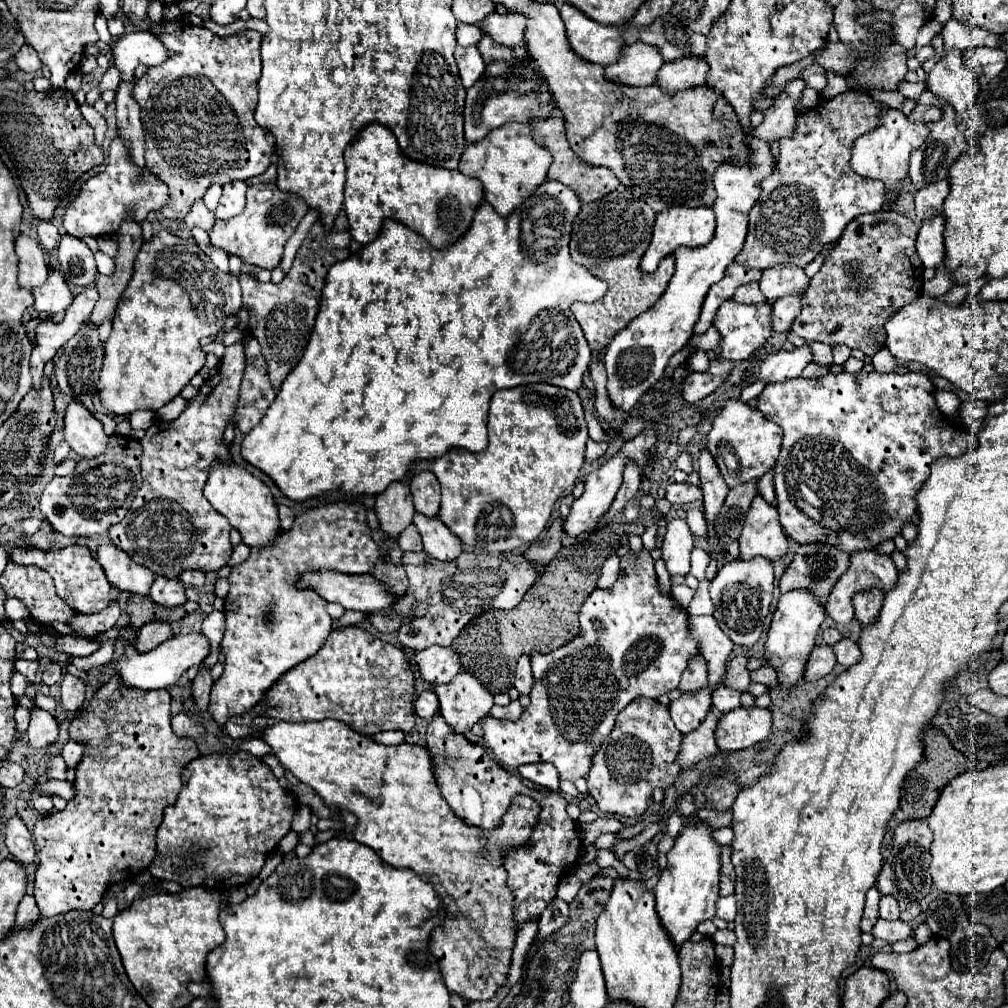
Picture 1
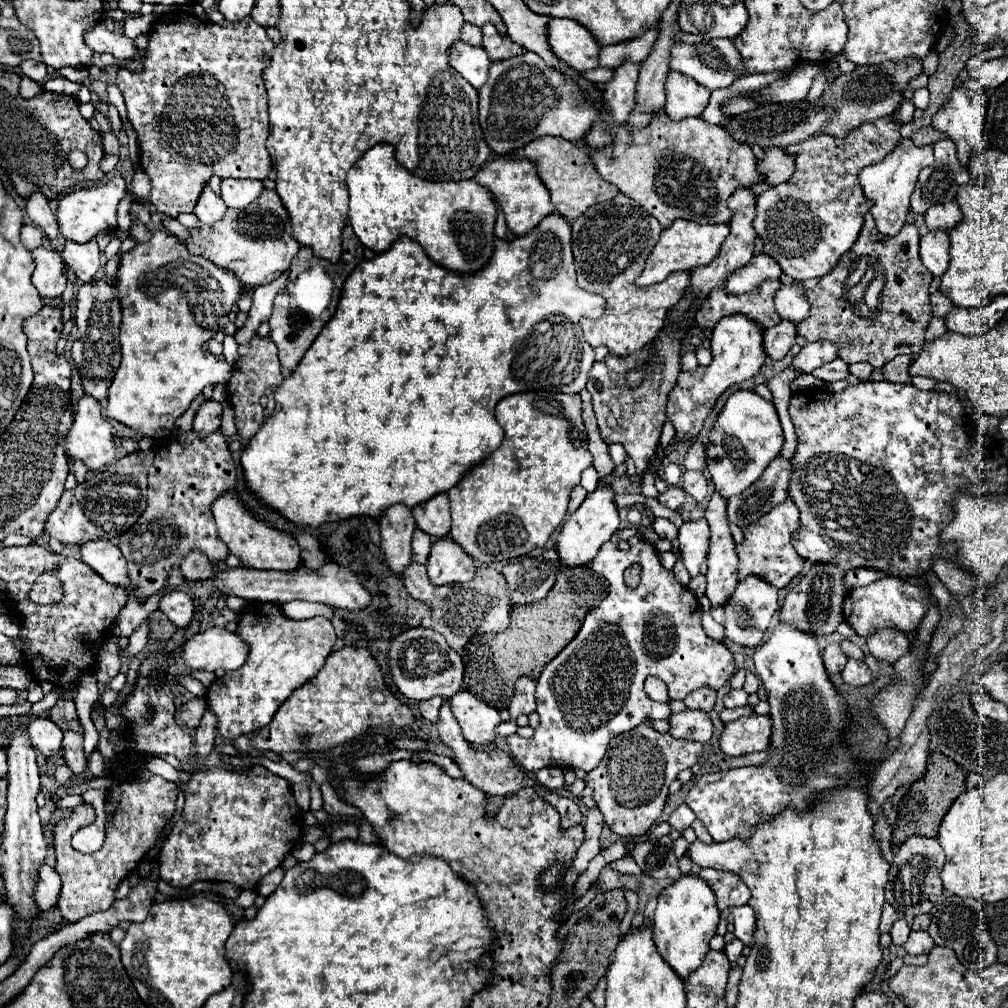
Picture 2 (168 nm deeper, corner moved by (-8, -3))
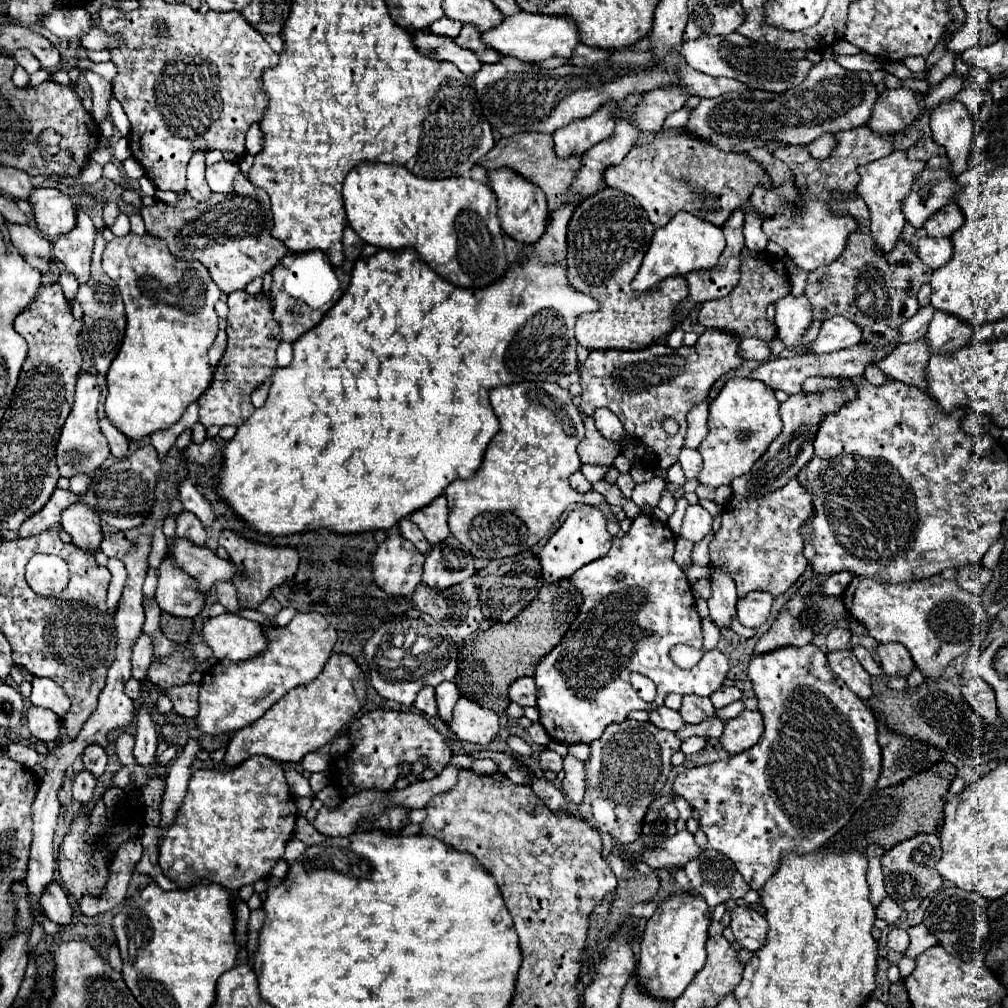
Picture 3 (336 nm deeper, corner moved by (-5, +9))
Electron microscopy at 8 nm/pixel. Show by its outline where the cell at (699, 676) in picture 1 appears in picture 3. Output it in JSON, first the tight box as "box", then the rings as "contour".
{"box":[680,696,716,724],"contour":[[[684,696],[682,698],[680,714],[688,724],[698,724],[698,722],[706,720],[708,716],[712,716],[714,712],[716,712],[716,708],[712,706],[708,696]]]}

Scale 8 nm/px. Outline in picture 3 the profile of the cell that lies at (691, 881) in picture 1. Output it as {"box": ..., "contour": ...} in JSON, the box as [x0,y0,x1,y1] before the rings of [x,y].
{"box":[638,892,710,1000],"contour":[[[674,892],[664,902],[658,904],[658,910],[646,922],[640,948],[640,966],[638,976],[640,984],[658,998],[676,1000],[686,986],[692,982],[696,972],[706,964],[706,940],[708,940],[708,918],[710,908],[704,904],[704,898],[698,892]]]}

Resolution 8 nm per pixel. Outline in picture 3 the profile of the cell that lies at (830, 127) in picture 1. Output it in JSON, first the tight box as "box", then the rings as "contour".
{"box":[762,126,894,272],"contour":[[[868,126],[838,132],[836,146],[832,154],[824,160],[812,158],[804,144],[784,144],[772,150],[772,154],[778,160],[786,162],[792,168],[800,192],[800,204],[796,208],[780,208],[776,216],[768,216],[768,220],[762,220],[762,230],[768,236],[768,240],[782,246],[782,250],[792,258],[792,262],[806,272],[816,270],[822,264],[834,262],[842,254],[848,234],[856,230],[856,218],[832,212],[828,196],[832,196],[834,192],[840,192],[840,196],[856,196],[856,184],[860,180],[856,168],[860,164],[884,158],[892,150],[894,136],[876,136]]]}

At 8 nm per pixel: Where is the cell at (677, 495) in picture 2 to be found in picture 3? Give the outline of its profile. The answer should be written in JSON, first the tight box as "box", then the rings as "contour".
{"box":[632,476,666,508],"contour":[[[654,476],[650,482],[638,484],[638,486],[634,488],[634,492],[632,492],[632,502],[634,502],[636,506],[656,508],[664,490],[666,490],[666,480],[660,478],[660,476]]]}

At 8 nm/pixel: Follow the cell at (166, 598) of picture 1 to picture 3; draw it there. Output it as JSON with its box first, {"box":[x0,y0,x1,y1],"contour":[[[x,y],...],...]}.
{"box":[156,562,206,618],"contour":[[[162,562],[156,602],[164,612],[180,618],[194,618],[200,614],[204,600],[206,598],[200,594],[194,578],[190,578],[178,566],[172,566],[172,562]]]}

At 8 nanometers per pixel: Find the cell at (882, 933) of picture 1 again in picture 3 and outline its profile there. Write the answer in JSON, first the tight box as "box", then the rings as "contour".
{"box":[906,924,938,958],"contour":[[[924,924],[908,928],[908,936],[910,936],[910,946],[908,946],[908,952],[906,952],[908,958],[916,958],[918,954],[922,954],[932,944],[938,944],[936,936],[932,936],[932,932],[928,932],[928,928]]]}

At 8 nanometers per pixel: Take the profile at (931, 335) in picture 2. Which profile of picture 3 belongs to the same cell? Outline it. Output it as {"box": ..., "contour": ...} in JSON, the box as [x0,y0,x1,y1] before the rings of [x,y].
{"box":[876,338,928,390],"contour":[[[920,338],[912,344],[898,344],[890,354],[876,362],[876,368],[880,368],[886,376],[894,380],[916,386],[920,390],[928,390],[928,382],[924,376],[924,366],[928,364],[928,358],[928,344],[924,344],[924,338]]]}

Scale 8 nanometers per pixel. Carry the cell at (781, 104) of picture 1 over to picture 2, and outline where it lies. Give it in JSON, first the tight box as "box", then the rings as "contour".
{"box":[759,148,793,186],"contour":[[[767,148],[765,150],[765,160],[759,162],[759,172],[765,174],[765,182],[769,186],[777,186],[787,182],[793,176],[793,156],[785,154],[783,148]]]}

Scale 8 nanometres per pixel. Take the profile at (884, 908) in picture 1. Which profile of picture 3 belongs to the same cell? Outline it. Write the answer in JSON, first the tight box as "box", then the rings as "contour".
{"box":[888,926,908,952],"contour":[[[892,926],[890,932],[888,932],[888,946],[896,952],[906,952],[908,948],[908,934],[904,928],[898,928],[898,926]]]}

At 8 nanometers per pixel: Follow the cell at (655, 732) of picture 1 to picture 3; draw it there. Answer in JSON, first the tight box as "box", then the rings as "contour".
{"box":[578,720,682,844],"contour":[[[624,720],[610,724],[602,738],[590,744],[592,754],[586,766],[586,796],[578,806],[580,816],[588,818],[594,828],[608,832],[620,844],[630,844],[640,836],[644,814],[668,780],[670,758],[680,750],[682,740],[668,730],[656,728],[652,722]]]}

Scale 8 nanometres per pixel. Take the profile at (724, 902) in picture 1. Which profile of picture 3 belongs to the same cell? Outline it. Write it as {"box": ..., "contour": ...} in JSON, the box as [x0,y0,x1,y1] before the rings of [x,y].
{"box":[730,906,768,952],"contour":[[[736,906],[730,912],[730,916],[732,916],[730,928],[734,932],[736,942],[742,948],[756,952],[766,940],[766,932],[768,932],[766,918],[758,914],[752,906]]]}

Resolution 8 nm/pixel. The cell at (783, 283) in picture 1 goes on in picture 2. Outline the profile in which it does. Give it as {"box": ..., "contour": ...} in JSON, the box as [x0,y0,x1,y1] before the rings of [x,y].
{"box":[775,286,809,324],"contour":[[[783,286],[775,296],[775,306],[781,320],[799,324],[809,316],[809,304],[801,286]]]}

